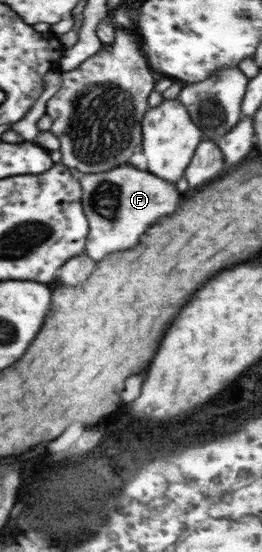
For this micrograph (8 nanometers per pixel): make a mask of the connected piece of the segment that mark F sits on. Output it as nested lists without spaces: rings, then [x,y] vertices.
[[[123,164],[107,172],[81,174],[81,205],[89,224],[84,252],[89,258],[99,262],[111,252],[133,248],[139,244],[139,238],[149,226],[153,226],[159,218],[175,212],[179,200],[177,188],[153,174],[131,164]]]

